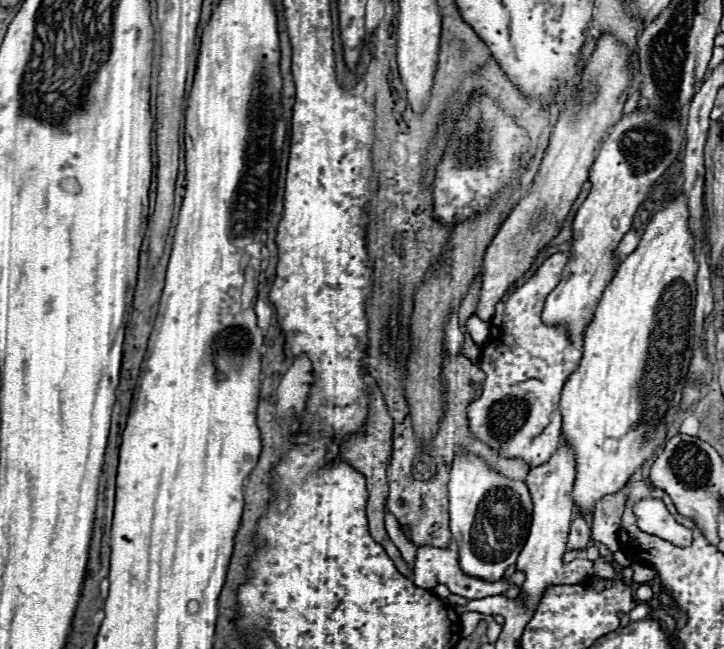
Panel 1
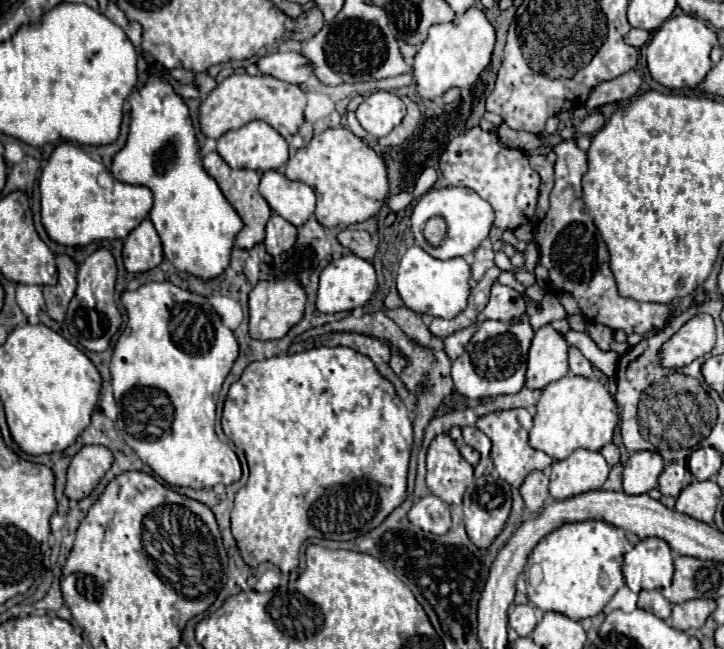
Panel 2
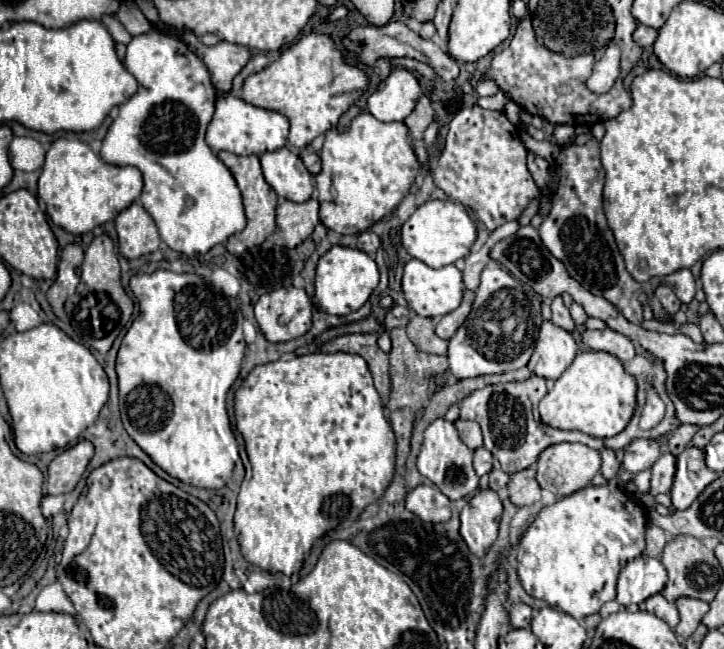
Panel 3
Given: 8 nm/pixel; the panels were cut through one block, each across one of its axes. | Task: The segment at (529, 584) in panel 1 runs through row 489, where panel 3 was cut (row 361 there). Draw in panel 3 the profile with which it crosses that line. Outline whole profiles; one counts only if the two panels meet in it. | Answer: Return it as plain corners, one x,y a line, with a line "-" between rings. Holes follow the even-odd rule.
546,320
540,326
536,348
528,362
528,368
536,376
556,380
572,364
576,352
578,352
578,344
574,336
564,328
552,324
550,320

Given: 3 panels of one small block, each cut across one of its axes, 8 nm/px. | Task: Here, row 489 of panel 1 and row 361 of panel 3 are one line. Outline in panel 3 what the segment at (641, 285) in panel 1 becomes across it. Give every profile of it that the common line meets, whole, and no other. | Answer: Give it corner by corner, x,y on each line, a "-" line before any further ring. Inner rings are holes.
596,350
578,352
574,362
568,366
568,370
554,382
552,390
548,390
548,394
542,398
542,402
540,402
540,418
542,418
544,424
550,424
554,428
580,430
580,432
590,434
590,436
610,438
610,436
616,436
618,432
622,432
626,428
626,424
630,422
630,418
634,416
636,392
638,392
636,378
624,370
622,362
614,354
596,352

